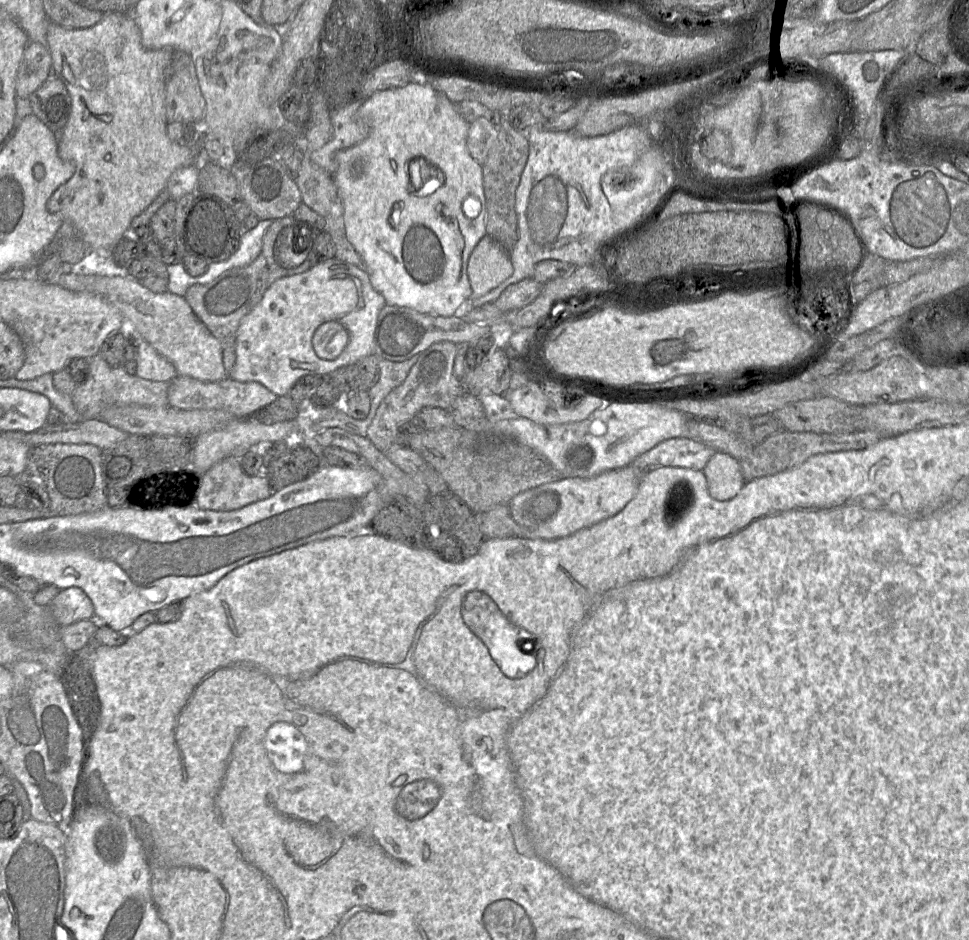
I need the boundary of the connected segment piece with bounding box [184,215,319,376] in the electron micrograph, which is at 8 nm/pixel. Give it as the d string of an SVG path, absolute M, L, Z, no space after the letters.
M292 215L276 219L266 230L262 249L253 262L226 270L206 284L193 285L187 289L184 295L187 304L221 345L227 376L236 361L235 337L241 319L262 299L275 280L304 273L316 264L315 243L318 235L319 231L315 227Z

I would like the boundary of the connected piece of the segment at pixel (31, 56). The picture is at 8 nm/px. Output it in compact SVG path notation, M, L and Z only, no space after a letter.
M29 41L16 76L16 97L28 98L52 74L50 52L45 45Z

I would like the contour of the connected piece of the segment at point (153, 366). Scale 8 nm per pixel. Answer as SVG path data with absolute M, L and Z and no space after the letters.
M139 339L135 375L151 381L169 383L178 374L170 361L160 355L148 342Z

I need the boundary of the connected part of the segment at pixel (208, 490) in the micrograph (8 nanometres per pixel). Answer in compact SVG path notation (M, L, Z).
M226 458L216 463L197 479L187 479L194 482L196 491L193 495L186 495L190 506L203 510L231 511L240 509L252 503L268 498L272 494L272 487L265 474L248 476L240 466L239 458Z

